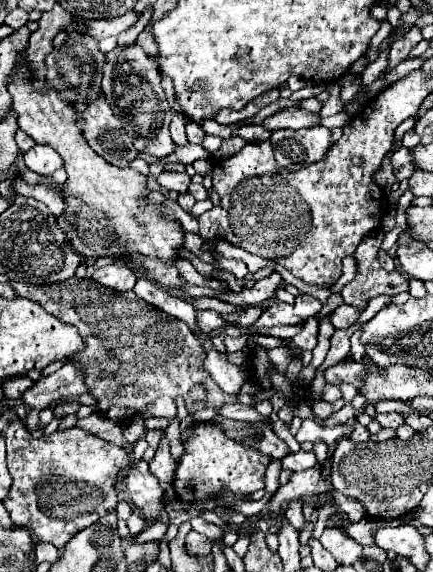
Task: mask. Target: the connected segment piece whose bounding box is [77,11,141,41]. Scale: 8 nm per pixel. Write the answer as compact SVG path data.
M129 11L129 13L125 13L125 15L121 15L121 17L115 17L115 19L93 19L93 21L77 21L77 23L85 23L85 25L89 25L91 27L91 35L95 37L95 39L105 39L105 37L117 37L121 31L125 31L127 27L131 27L137 19L141 17L141 13L137 13L137 11Z

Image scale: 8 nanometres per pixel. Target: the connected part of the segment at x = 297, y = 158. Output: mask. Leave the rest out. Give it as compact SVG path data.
M327 127L277 129L271 133L271 145L277 165L297 171L325 155L331 145L331 131Z

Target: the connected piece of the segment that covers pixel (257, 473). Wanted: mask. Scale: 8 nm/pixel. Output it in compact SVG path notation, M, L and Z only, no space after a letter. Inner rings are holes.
M211 423L195 425L193 435L189 441L183 443L185 453L179 461L179 467L175 471L175 491L181 499L193 501L193 499L209 499L219 495L225 489L231 489L239 499L243 499L247 493L263 489L263 475L271 461L269 455L261 455L259 451L253 451L229 437L223 435L223 431Z

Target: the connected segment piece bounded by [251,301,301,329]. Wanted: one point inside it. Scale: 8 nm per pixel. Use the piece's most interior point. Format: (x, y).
(279, 313)

